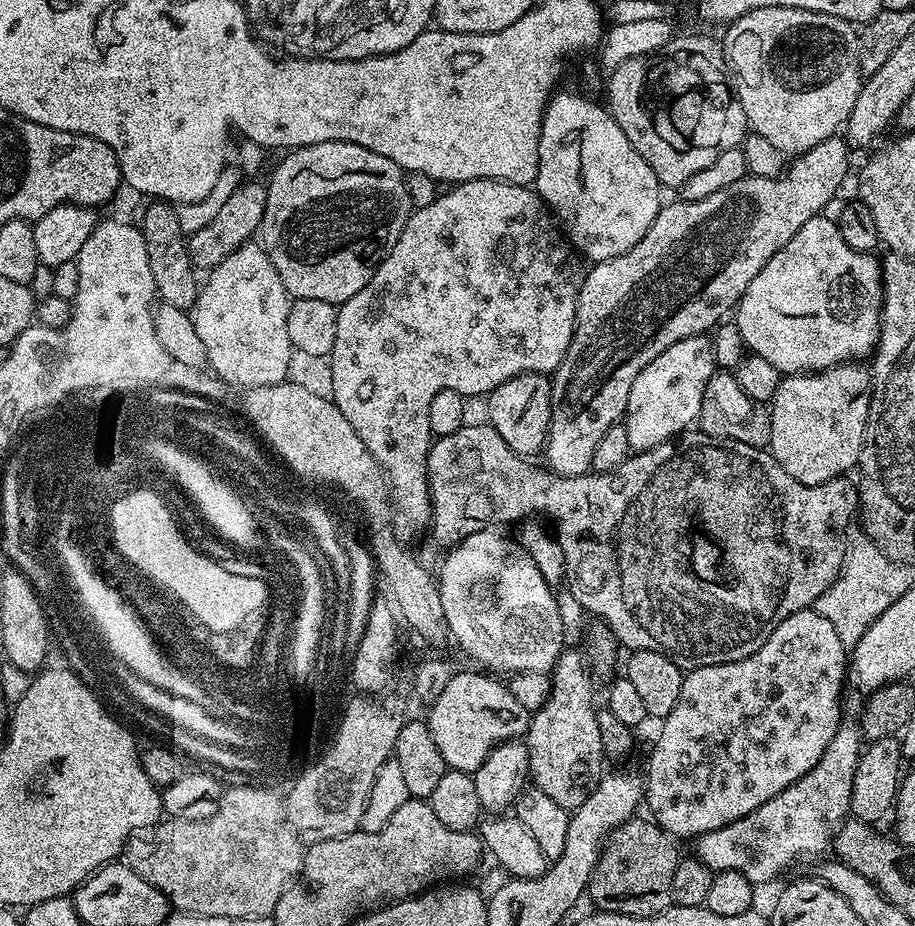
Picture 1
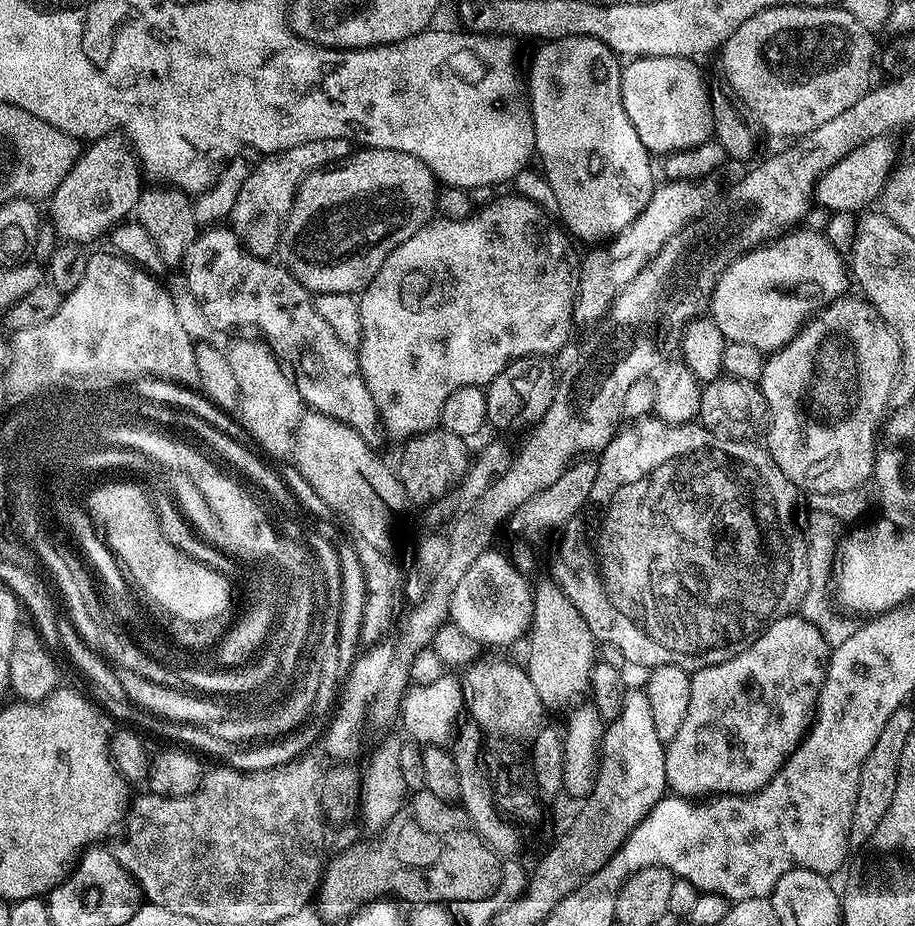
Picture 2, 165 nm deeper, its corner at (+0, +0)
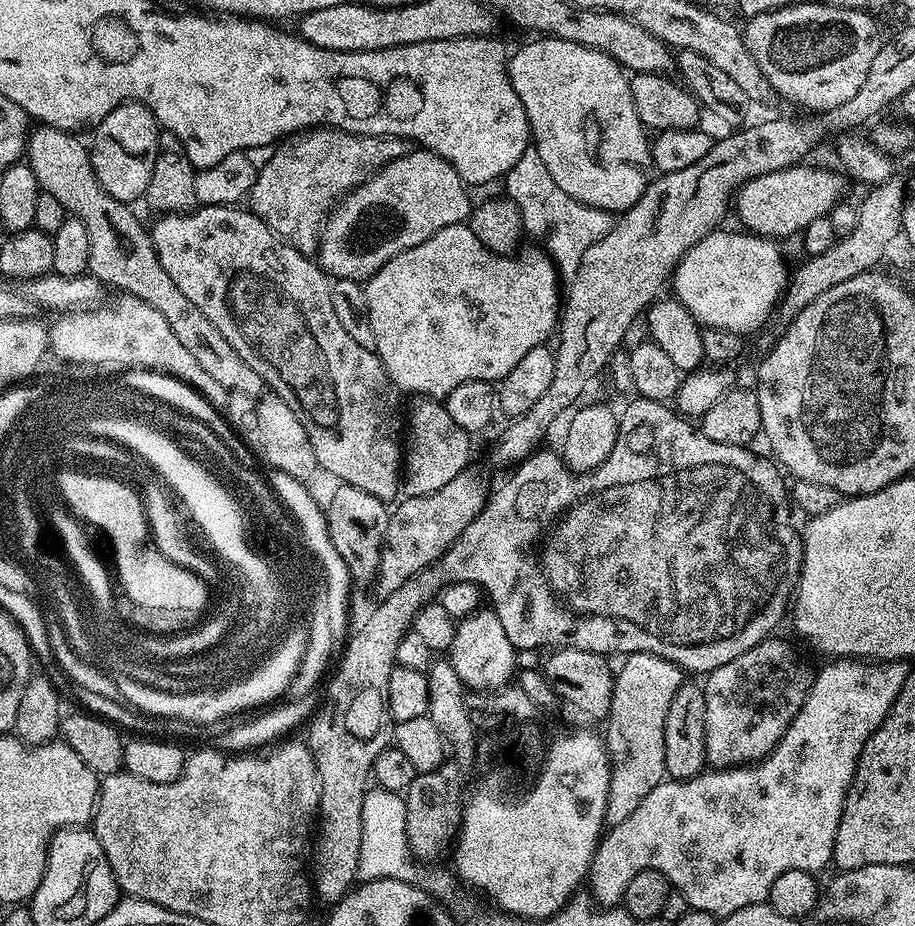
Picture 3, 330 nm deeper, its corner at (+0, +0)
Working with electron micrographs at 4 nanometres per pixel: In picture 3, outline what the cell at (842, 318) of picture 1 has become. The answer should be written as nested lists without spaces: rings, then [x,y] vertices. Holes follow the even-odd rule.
[[[717,230],[711,232],[706,238],[702,238],[702,242],[698,242],[693,248],[685,254],[685,256],[679,260],[676,264],[676,270],[670,277],[670,288],[674,291],[675,299],[680,301],[682,306],[686,306],[686,310],[690,310],[690,314],[694,314],[694,318],[704,328],[717,328],[718,330],[730,330],[731,332],[737,332],[739,336],[747,337],[748,332],[756,332],[764,323],[767,322],[771,316],[777,311],[780,303],[780,297],[784,295],[784,290],[788,286],[788,277],[790,275],[790,268],[784,265],[786,256],[781,249],[781,245],[777,243],[775,239],[765,238],[755,235],[747,230],[739,230],[740,232],[724,232],[725,230]]]

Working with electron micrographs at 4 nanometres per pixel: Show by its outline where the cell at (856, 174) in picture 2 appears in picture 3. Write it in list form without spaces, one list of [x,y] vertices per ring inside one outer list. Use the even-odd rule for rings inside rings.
[[[801,162],[747,180],[734,197],[734,216],[736,212],[747,231],[765,238],[785,238],[795,232],[803,232],[814,218],[827,216],[845,199],[845,177],[836,172],[828,168],[811,168],[808,162]]]

